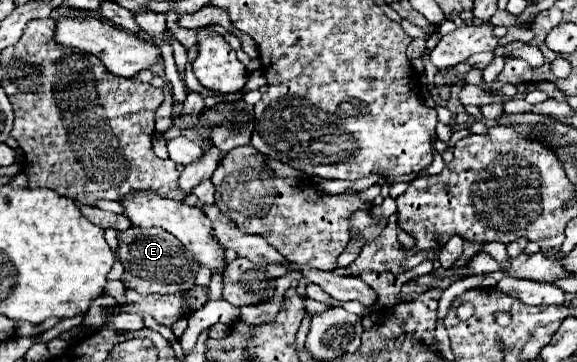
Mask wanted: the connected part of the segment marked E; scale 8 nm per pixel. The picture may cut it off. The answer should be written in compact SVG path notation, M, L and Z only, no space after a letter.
M134 228L118 232L118 258L124 264L122 282L140 294L174 294L194 286L198 262L164 228Z

